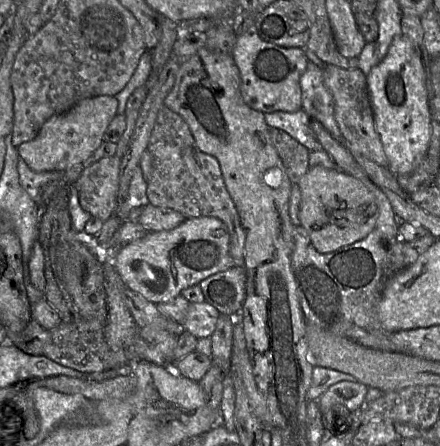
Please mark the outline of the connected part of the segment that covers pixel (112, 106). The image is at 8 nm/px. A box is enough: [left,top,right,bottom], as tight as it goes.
[17,96,118,172]

